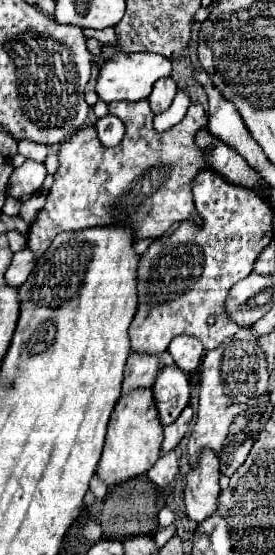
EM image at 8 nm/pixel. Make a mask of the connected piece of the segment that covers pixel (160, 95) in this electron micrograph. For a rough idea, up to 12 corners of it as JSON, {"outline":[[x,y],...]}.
{"outline":[[171,78],[157,80],[149,96],[153,114],[171,106],[177,86]]}

